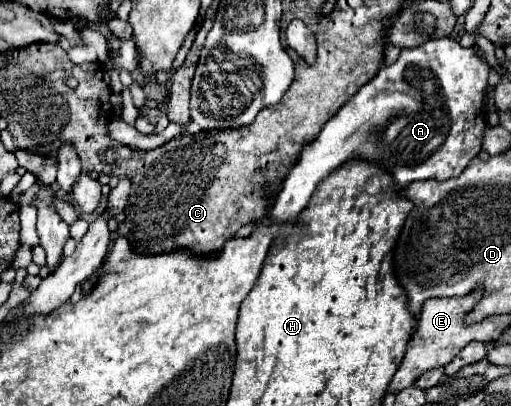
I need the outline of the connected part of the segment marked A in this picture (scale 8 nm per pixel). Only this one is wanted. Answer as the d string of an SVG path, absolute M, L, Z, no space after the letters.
M453 38L429 40L417 48L401 48L397 62L391 66L381 66L375 78L371 78L365 86L361 86L359 92L351 96L339 108L339 112L325 122L323 130L315 136L315 140L301 148L297 162L289 168L287 176L281 182L281 188L273 192L271 186L265 186L269 202L267 220L293 222L309 204L319 182L349 160L365 160L381 166L393 176L393 180L401 188L415 180L429 178L449 180L459 176L467 168L469 160L481 152L479 138L483 136L485 126L481 98L487 86L487 74L489 66L481 62L471 48L463 48Z

